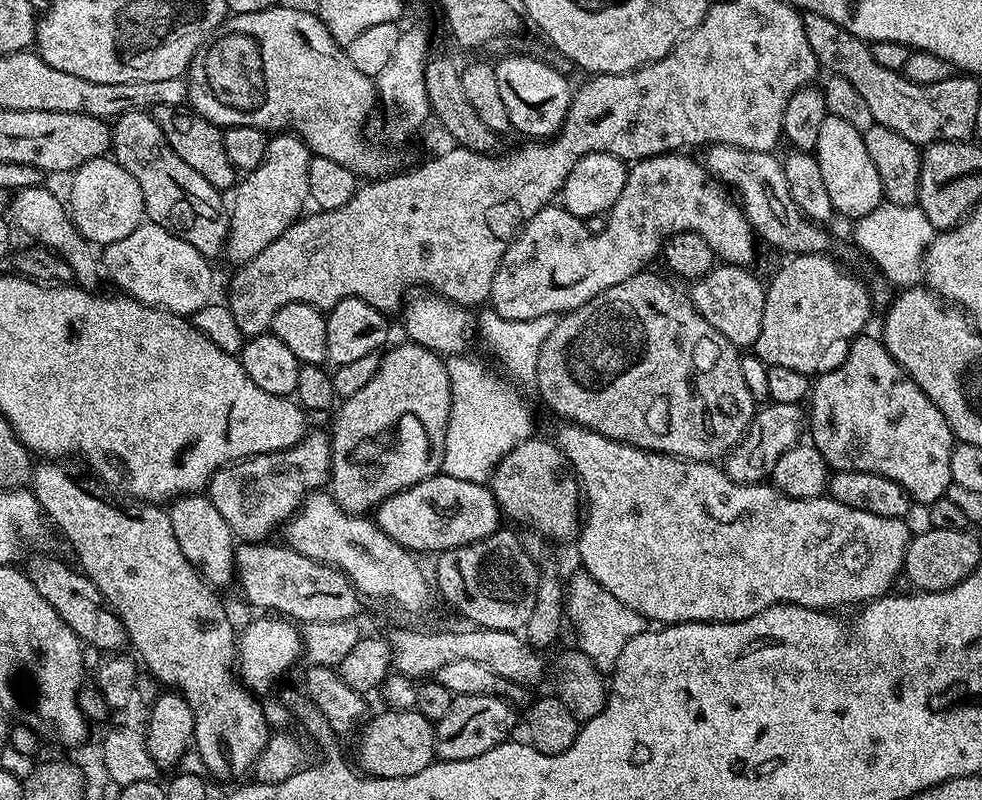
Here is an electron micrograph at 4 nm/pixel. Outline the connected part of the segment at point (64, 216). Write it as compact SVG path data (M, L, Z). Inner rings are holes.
M30 187L19 189L11 199L10 215L13 225L16 225L28 236L34 238L35 243L56 252L70 265L73 281L79 288L97 291L102 280L102 264L95 247L81 236L74 226L65 203L46 190L47 187Z

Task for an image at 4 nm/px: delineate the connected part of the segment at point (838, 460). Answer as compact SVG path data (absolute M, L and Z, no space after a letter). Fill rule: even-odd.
M860 334L847 345L844 361L835 368L829 367L815 377L810 388L812 404L811 443L822 454L829 469L835 471L868 471L883 478L892 479L905 489L918 505L927 506L936 500L945 499L948 487L952 485L950 454L954 437L942 410L915 382L904 373L904 368L894 362L886 350L883 339L876 340L869 334Z

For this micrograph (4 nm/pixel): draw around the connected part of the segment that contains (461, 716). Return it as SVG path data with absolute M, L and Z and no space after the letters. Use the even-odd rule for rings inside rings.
M470 694L469 696L453 696L450 711L436 726L436 754L441 760L465 760L478 758L486 754L486 750L494 750L494 746L505 743L508 736L518 728L518 712L509 701L502 696L486 694Z

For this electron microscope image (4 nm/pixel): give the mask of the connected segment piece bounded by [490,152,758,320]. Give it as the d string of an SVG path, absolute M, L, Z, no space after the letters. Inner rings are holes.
M666 152L663 156L635 161L628 169L626 186L622 186L618 202L614 202L611 212L607 213L607 224L600 234L590 234L584 221L567 212L563 206L549 206L538 210L538 214L528 220L523 229L517 232L516 239L508 245L494 274L491 311L507 320L559 317L565 312L573 312L610 286L618 286L645 271L649 267L648 263L655 256L657 259L661 255L665 240L676 232L697 232L699 236L706 238L706 246L710 246L717 261L741 266L751 265L751 260L756 256L758 237L743 208L729 195L725 185L708 173L708 169L699 159L691 160L688 156L691 155Z

